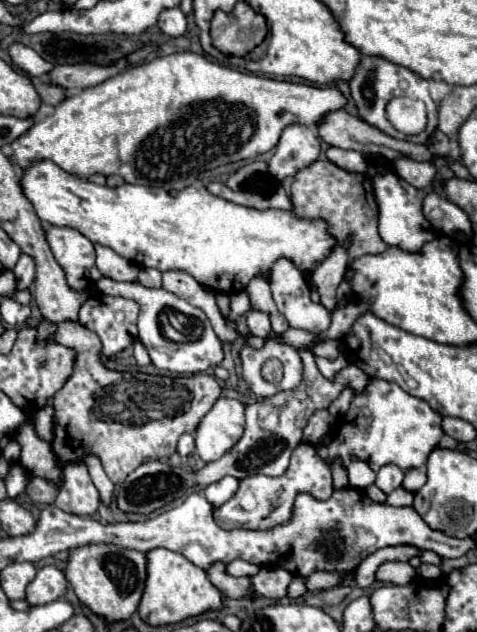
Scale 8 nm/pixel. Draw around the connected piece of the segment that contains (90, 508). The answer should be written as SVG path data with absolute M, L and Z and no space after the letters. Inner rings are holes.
M67 463L63 467L63 485L55 505L71 515L93 515L99 507L99 491L91 483L85 463Z

